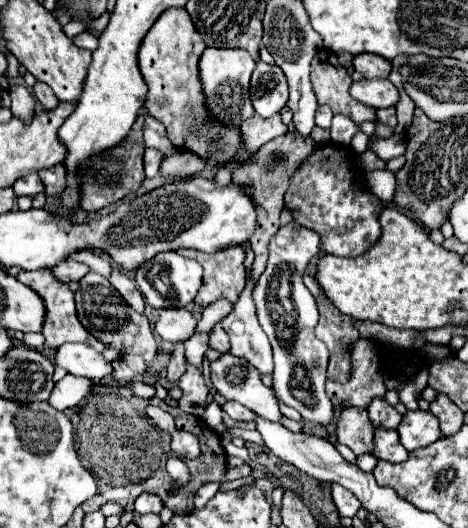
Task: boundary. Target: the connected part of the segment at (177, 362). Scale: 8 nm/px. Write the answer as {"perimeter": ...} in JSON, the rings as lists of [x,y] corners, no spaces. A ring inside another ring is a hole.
{"perimeter":[[[177,344],[173,348],[171,362],[167,366],[167,380],[169,382],[179,382],[179,378],[185,374],[185,348],[183,344]]]}

